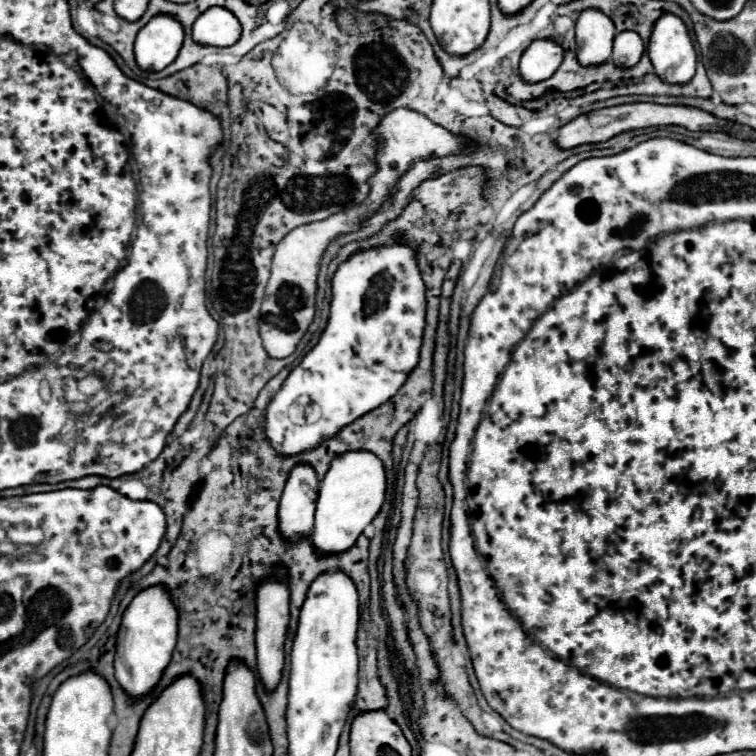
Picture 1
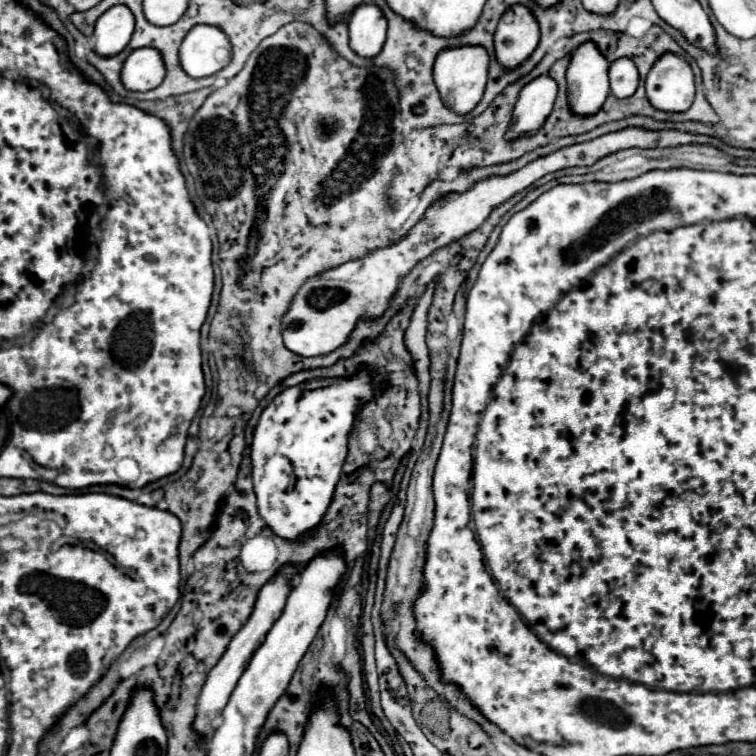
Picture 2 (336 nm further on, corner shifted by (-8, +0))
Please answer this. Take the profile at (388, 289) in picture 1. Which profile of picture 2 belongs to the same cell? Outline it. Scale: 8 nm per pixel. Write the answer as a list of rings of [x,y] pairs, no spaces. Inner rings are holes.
[[[363,368],[351,378],[325,378],[287,388],[263,410],[251,444],[251,476],[257,494],[259,516],[275,536],[283,540],[301,540],[307,532],[315,530],[321,524],[333,500],[335,484],[347,456],[347,438],[353,428],[355,412],[359,410],[361,402],[369,402],[369,398],[373,398],[373,394],[379,394],[381,390],[383,384],[375,382],[371,372]]]

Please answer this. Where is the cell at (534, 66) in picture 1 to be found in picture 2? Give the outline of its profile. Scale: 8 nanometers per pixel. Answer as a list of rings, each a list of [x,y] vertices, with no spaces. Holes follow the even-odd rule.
[[[539,76],[527,84],[513,110],[513,120],[505,132],[505,140],[513,142],[521,136],[533,136],[547,120],[553,110],[557,96],[557,82],[551,76]]]

